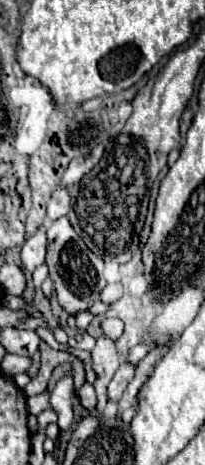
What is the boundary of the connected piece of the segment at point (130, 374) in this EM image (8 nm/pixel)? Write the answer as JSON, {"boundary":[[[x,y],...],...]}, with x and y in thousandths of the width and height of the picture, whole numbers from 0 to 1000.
{"boundary":[[[605,774],[585,783],[576,800],[556,804],[546,822],[527,826],[527,856],[537,856],[537,865],[576,865],[585,860],[585,852],[615,839],[624,822],[654,813],[654,800],[663,800],[663,783],[634,783],[624,774]]]}

